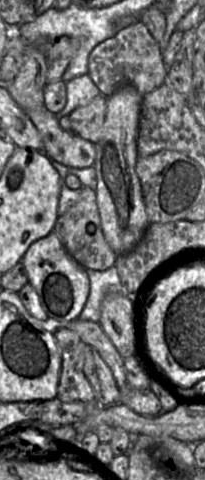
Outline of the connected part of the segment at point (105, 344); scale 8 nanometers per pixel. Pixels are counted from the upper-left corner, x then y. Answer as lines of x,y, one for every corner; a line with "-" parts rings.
78,318
66,326
74,330
85,344
91,345
99,352
112,371
119,390
127,389
129,384
124,367
124,358
119,354
101,325
97,322

